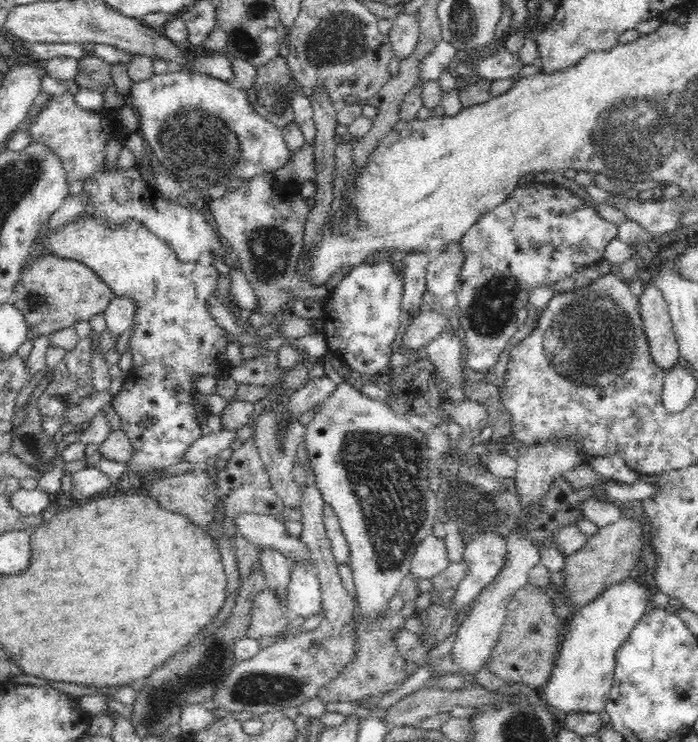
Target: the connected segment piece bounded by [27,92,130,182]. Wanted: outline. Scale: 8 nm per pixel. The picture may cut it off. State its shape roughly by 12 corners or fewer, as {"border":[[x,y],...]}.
{"border":[[52,95],[27,125],[60,157],[68,182],[102,169],[116,110],[84,111]]}

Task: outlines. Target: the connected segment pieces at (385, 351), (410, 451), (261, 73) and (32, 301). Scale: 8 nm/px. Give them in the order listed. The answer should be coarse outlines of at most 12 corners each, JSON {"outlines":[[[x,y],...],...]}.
{"outlines":[[[360,264],[323,299],[330,354],[383,375],[404,273]],[[338,377],[305,426],[350,549],[383,619],[439,512],[428,443]],[[286,59],[257,68],[247,93],[281,129],[294,121]],[[26,261],[10,303],[27,338],[104,312],[116,294],[89,267]]]}

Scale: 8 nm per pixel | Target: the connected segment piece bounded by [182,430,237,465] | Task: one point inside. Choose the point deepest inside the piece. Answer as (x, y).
(206, 446)

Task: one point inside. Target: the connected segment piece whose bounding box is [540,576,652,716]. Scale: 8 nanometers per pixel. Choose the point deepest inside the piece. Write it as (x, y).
(580, 682)

